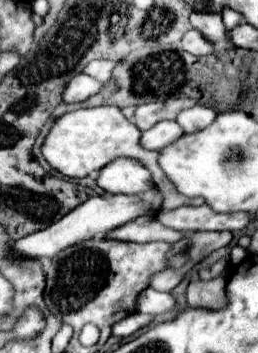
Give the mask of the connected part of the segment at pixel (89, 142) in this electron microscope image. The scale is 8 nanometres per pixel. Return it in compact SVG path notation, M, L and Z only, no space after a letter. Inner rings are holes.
M106 105L106 107L94 107L94 109L78 109L78 111L66 113L54 121L54 125L42 145L42 155L56 171L60 171L62 175L68 175L68 177L86 177L94 171L100 171L102 167L106 167L110 161L114 161L118 157L138 159L142 165L146 165L146 169L150 169L152 181L162 193L160 211L170 211L170 209L176 209L182 205L202 205L204 203L202 199L182 197L174 189L174 185L170 185L170 181L166 181L166 175L162 173L162 169L158 169L158 151L142 149L140 135L142 133L138 131L138 127L134 123L130 123L118 107Z

